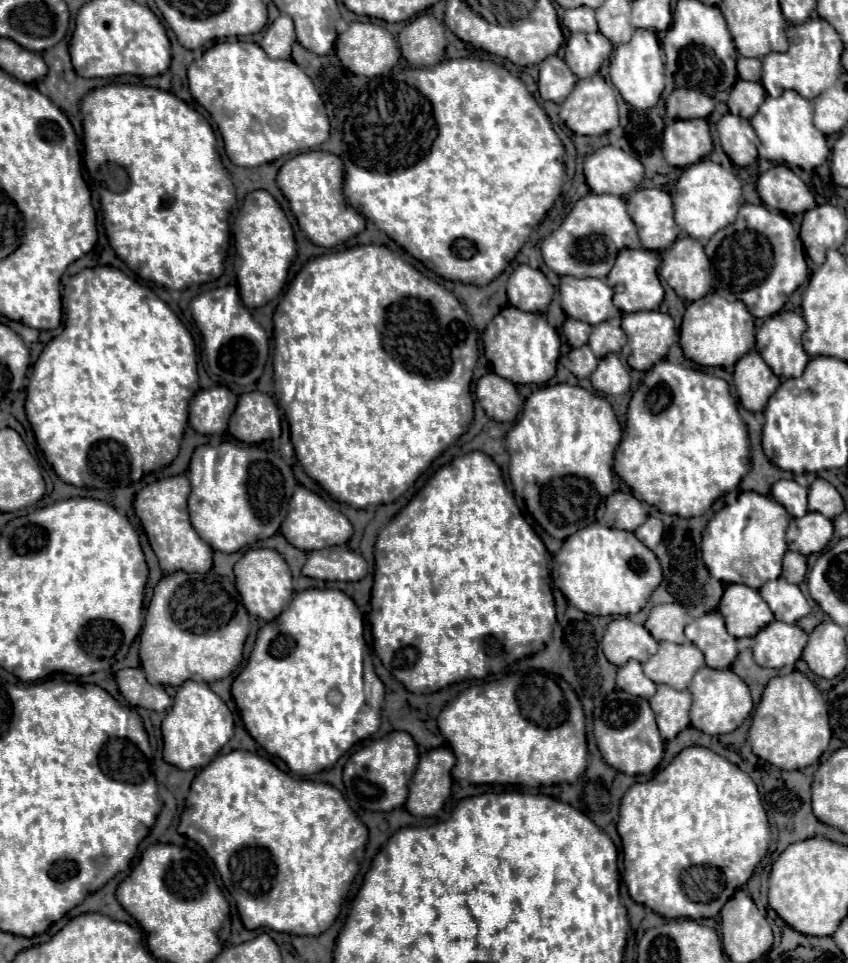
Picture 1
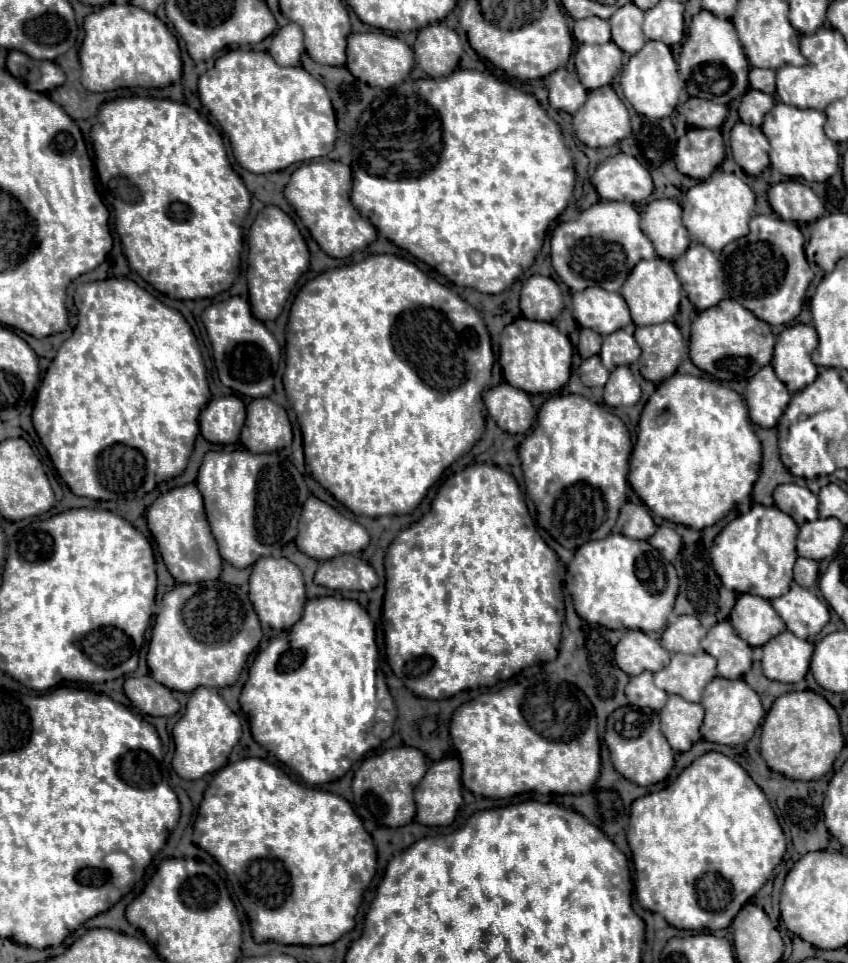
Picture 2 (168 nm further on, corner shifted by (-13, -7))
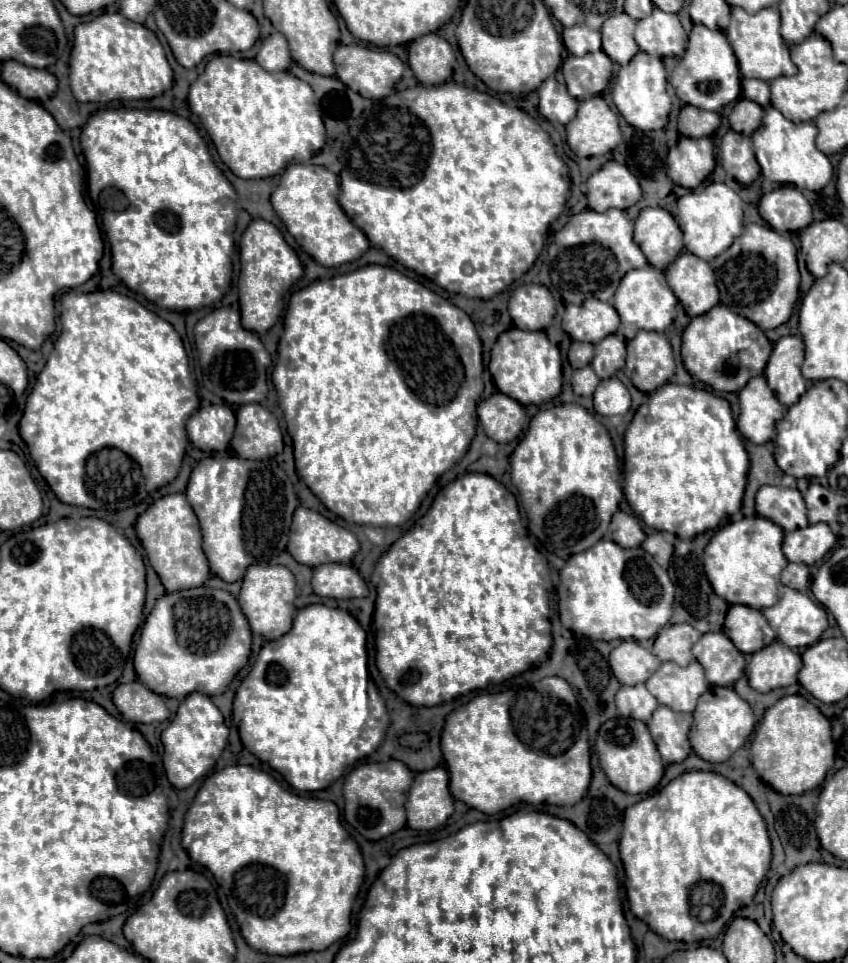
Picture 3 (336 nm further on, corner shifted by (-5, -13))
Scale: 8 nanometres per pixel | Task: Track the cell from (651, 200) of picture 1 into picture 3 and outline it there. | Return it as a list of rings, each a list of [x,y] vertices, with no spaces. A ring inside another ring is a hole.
[[[645,208],[635,220],[633,240],[645,254],[647,262],[665,270],[683,250],[683,234],[673,216],[663,208]]]

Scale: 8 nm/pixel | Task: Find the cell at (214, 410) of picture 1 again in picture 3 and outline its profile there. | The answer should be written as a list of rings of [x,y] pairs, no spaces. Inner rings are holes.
[[[229,406],[199,408],[187,420],[191,444],[205,452],[225,452],[235,430],[235,414]]]

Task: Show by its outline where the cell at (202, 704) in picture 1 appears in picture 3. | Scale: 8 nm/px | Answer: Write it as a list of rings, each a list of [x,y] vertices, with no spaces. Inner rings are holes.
[[[197,692],[189,694],[179,704],[173,722],[161,732],[161,742],[165,748],[163,766],[169,782],[175,788],[189,788],[197,778],[209,774],[227,744],[227,736],[229,730],[223,722],[223,714],[211,702],[211,698],[207,694],[197,694]]]

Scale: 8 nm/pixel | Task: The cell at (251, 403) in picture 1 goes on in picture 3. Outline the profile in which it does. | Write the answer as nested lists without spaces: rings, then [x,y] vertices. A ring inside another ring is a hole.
[[[245,404],[237,408],[237,430],[231,442],[233,450],[241,458],[269,458],[283,452],[283,436],[277,418],[261,404]]]

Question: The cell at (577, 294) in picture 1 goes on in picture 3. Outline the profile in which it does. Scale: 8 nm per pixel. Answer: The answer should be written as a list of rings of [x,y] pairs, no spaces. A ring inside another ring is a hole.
[[[587,298],[583,304],[569,304],[563,316],[563,330],[579,342],[597,344],[601,338],[617,332],[619,314],[607,302]]]

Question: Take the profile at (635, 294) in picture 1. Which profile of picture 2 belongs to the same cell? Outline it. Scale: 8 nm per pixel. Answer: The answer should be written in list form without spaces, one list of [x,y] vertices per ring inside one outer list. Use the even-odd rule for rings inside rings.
[[[653,258],[653,260],[641,260],[629,278],[625,280],[621,288],[621,296],[629,304],[631,318],[637,326],[647,326],[647,324],[659,324],[675,316],[679,310],[679,300],[681,300],[681,284],[673,272],[673,266],[669,260]]]

